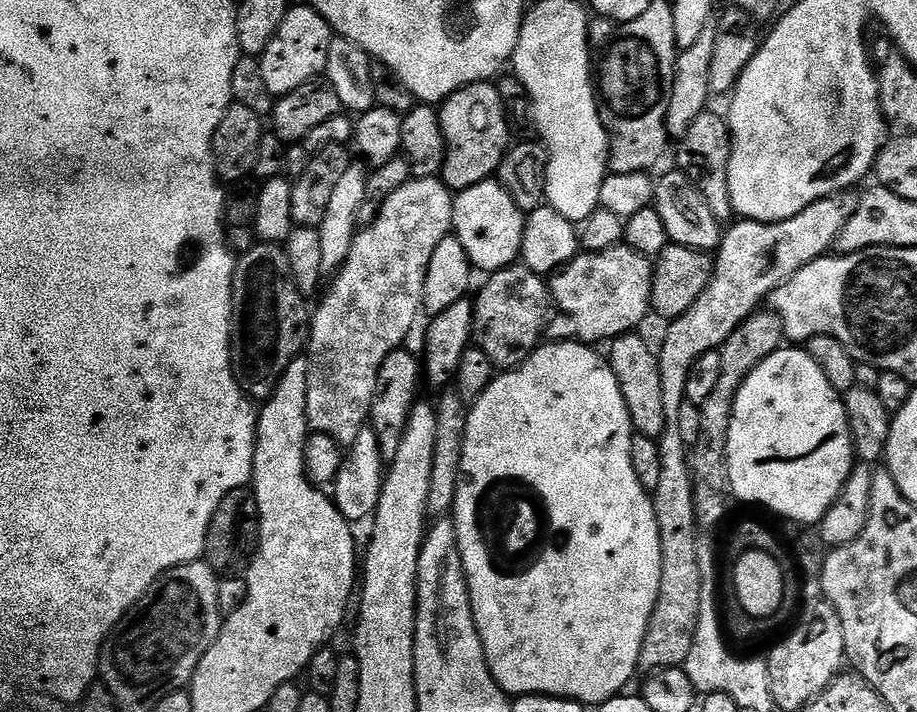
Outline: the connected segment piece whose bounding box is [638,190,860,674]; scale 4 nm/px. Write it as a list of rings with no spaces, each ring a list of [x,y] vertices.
[[[849,190],[822,198],[806,206],[806,210],[794,218],[777,220],[774,224],[737,219],[731,225],[733,228],[721,235],[720,246],[714,252],[712,277],[706,290],[698,294],[698,300],[690,306],[690,310],[686,310],[686,314],[665,327],[668,329],[664,332],[664,341],[658,344],[658,370],[662,374],[662,403],[666,406],[668,425],[658,439],[662,482],[658,482],[655,492],[651,493],[660,527],[662,582],[642,642],[638,665],[641,673],[651,674],[664,668],[681,667],[686,658],[690,658],[696,627],[700,621],[704,575],[698,566],[698,525],[694,510],[690,445],[682,440],[679,430],[679,410],[685,402],[690,370],[702,354],[721,348],[730,334],[736,331],[736,327],[753,316],[763,305],[760,304],[763,300],[765,303],[771,297],[773,290],[798,274],[798,270],[810,262],[829,255],[842,226],[850,222],[850,214],[854,214],[859,201],[860,196]]]

